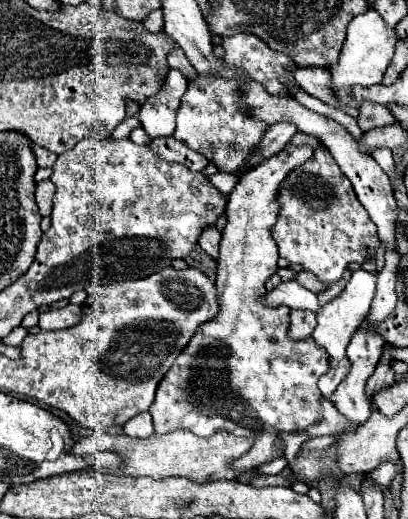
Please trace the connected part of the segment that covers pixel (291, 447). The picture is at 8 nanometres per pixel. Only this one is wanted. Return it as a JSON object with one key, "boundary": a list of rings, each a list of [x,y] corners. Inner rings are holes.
{"boundary":[[[292,433],[292,435],[280,435],[280,437],[284,439],[284,445],[286,445],[286,449],[284,449],[286,459],[290,459],[290,455],[296,455],[298,449],[302,447],[302,443],[310,439],[308,433]]]}

